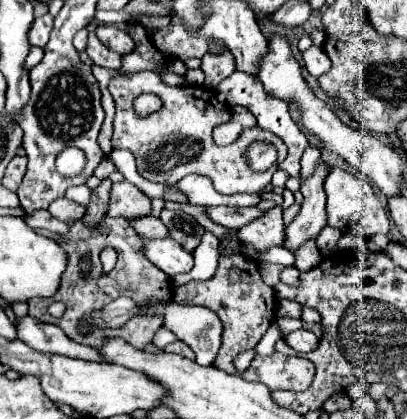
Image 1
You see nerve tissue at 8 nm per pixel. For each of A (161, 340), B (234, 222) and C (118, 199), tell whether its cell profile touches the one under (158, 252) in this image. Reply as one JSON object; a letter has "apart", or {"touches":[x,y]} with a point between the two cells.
{"A":"apart","B":"apart","C":"apart"}

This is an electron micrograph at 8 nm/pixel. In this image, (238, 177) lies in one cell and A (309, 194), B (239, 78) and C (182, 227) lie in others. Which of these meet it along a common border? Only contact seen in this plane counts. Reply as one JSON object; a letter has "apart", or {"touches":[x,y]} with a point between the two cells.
{"A":"apart","B":{"touches":[279,136]},"C":"apart"}

